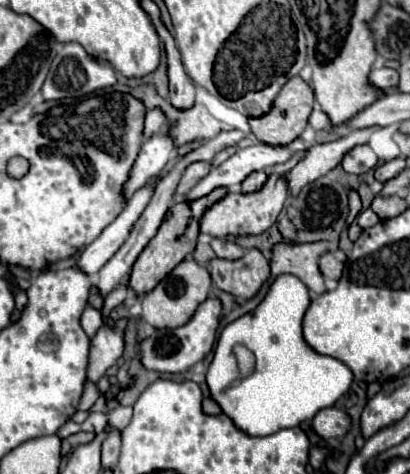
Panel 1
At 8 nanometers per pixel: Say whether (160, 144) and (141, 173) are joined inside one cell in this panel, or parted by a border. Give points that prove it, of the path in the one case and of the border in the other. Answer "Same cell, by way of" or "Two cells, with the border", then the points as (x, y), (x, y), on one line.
Same cell, by way of (150, 170)

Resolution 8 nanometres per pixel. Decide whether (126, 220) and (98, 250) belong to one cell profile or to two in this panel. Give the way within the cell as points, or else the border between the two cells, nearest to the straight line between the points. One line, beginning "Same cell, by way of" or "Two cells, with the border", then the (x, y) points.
Same cell, by way of (110, 234)

